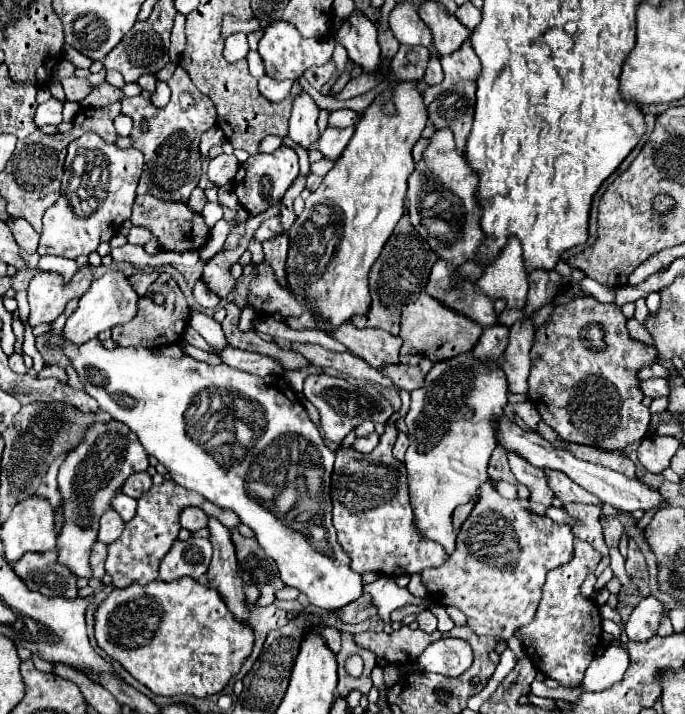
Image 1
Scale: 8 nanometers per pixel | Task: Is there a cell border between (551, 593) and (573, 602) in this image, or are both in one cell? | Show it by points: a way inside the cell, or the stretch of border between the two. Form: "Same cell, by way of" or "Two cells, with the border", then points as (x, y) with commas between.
Same cell, by way of (562, 599)

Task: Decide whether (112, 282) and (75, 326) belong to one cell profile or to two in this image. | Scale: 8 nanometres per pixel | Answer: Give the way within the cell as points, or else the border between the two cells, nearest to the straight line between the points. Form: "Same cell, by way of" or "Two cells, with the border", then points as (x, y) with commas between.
Same cell, by way of (101, 308)

